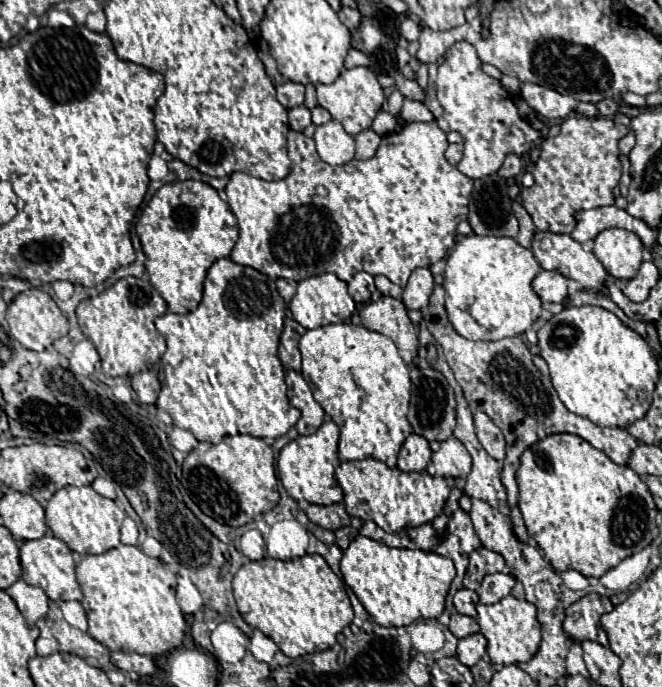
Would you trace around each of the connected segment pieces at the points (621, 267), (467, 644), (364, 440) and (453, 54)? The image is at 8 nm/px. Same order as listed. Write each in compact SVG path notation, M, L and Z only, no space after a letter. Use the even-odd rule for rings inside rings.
M604 229L594 239L594 255L616 279L632 279L642 263L644 245L640 237L626 229Z
M474 633L474 635L458 641L458 655L456 657L466 667L476 665L484 657L484 653L486 653L486 639L482 633Z
M344 321L306 331L300 339L300 353L302 353L302 377L312 387L314 399L322 405L328 419L332 419L340 427L338 445L340 461L372 457L384 461L388 467L396 467L398 451L404 439L412 433L412 427L406 419L410 403L410 373L406 363L398 355L394 341L362 325Z
M460 41L446 51L446 63L438 67L436 91L438 101L444 107L444 113L436 119L438 126L445 133L456 131L464 137L464 157L458 163L458 169L466 177L480 179L492 175L500 169L508 153L524 155L530 147L540 143L540 133L518 115L512 95L498 79L492 79L482 71L482 61L476 57L470 43Z

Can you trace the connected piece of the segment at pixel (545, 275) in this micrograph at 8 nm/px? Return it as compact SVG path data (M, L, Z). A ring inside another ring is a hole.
M542 269L532 281L532 289L542 299L542 303L546 303L546 301L550 301L550 303L564 301L566 295L568 295L566 287L568 287L568 279L558 271L544 271Z

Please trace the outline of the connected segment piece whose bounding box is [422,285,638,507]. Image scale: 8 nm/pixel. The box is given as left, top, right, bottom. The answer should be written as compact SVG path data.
M436 285L430 297L428 307L422 311L428 331L442 345L446 363L454 371L458 385L464 391L464 397L472 411L486 413L504 433L506 439L506 459L502 469L502 481L508 491L508 505L518 503L518 483L516 471L520 467L520 455L534 443L542 441L552 433L572 433L586 439L592 447L606 453L614 463L624 465L628 453L638 445L638 441L618 427L600 427L576 413L570 413L564 403L558 399L550 379L544 379L542 373L534 367L532 355L526 343L520 337L506 337L500 341L468 341L460 337L452 323L446 317L444 309L444 287Z

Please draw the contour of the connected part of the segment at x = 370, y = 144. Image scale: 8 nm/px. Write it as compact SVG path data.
M366 129L366 131L358 133L354 139L356 139L356 159L372 159L382 137L376 135L374 131Z

